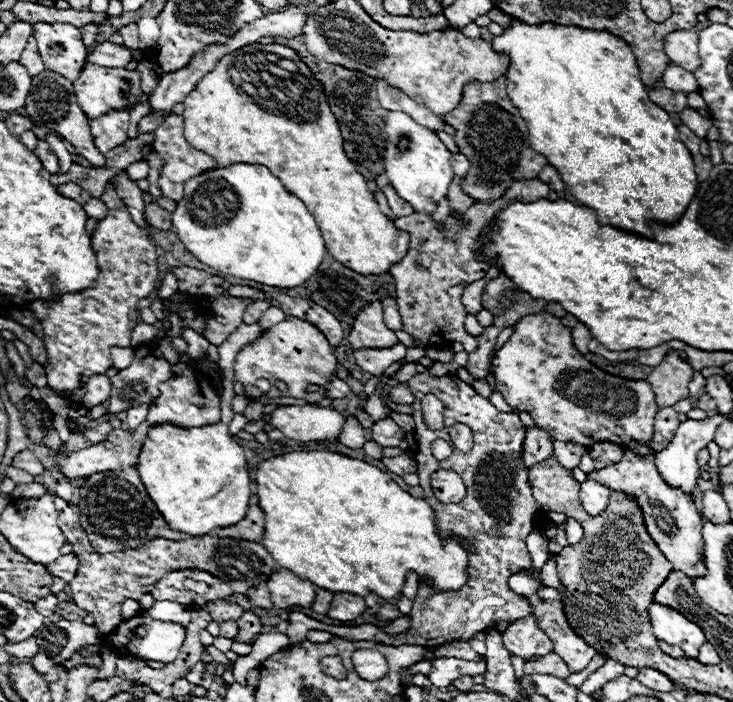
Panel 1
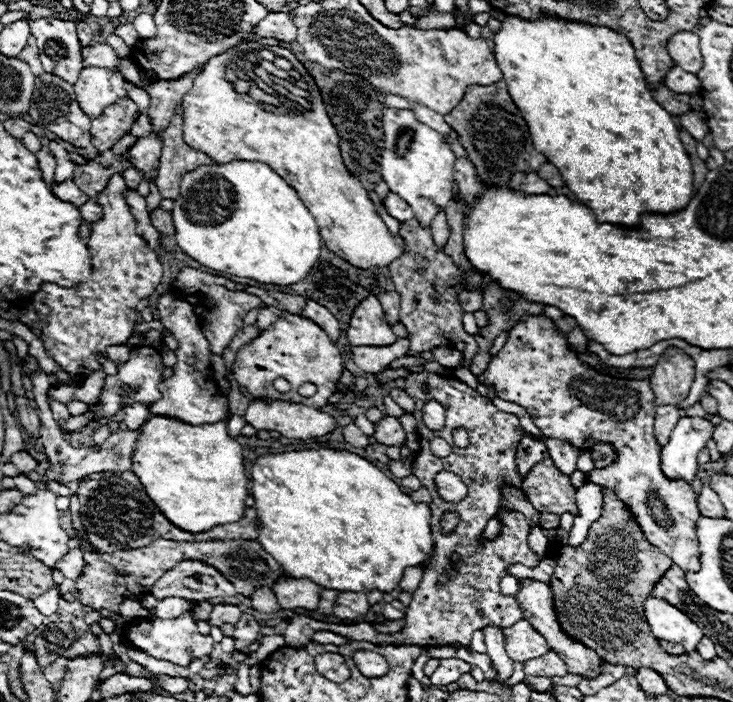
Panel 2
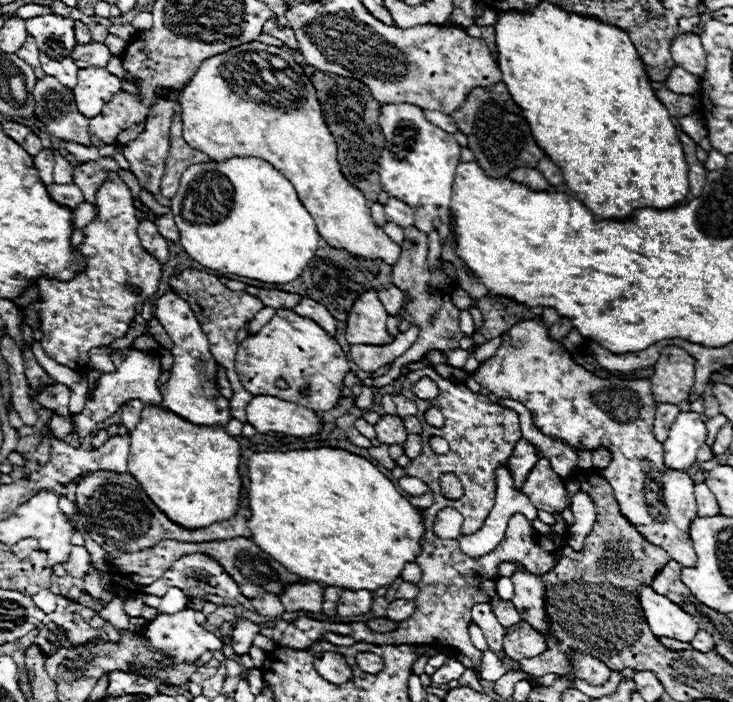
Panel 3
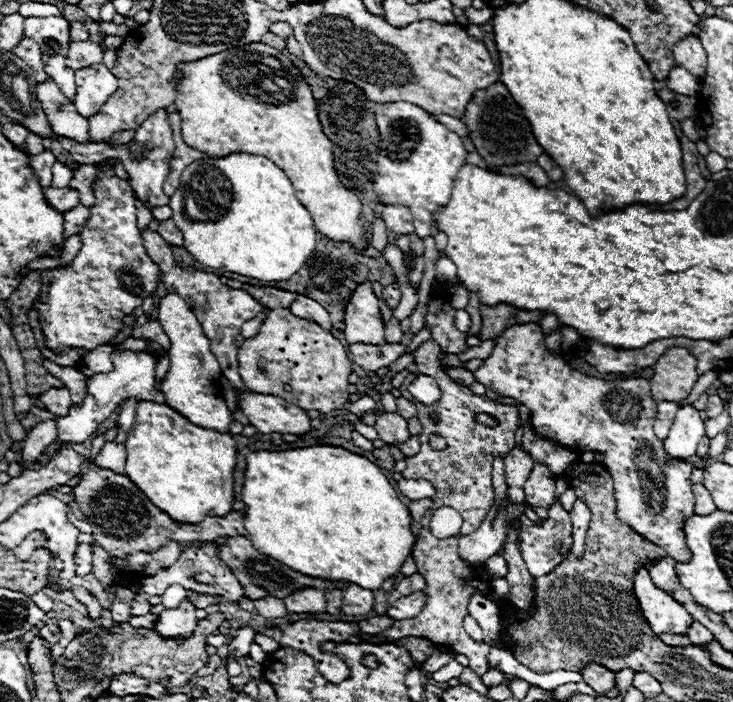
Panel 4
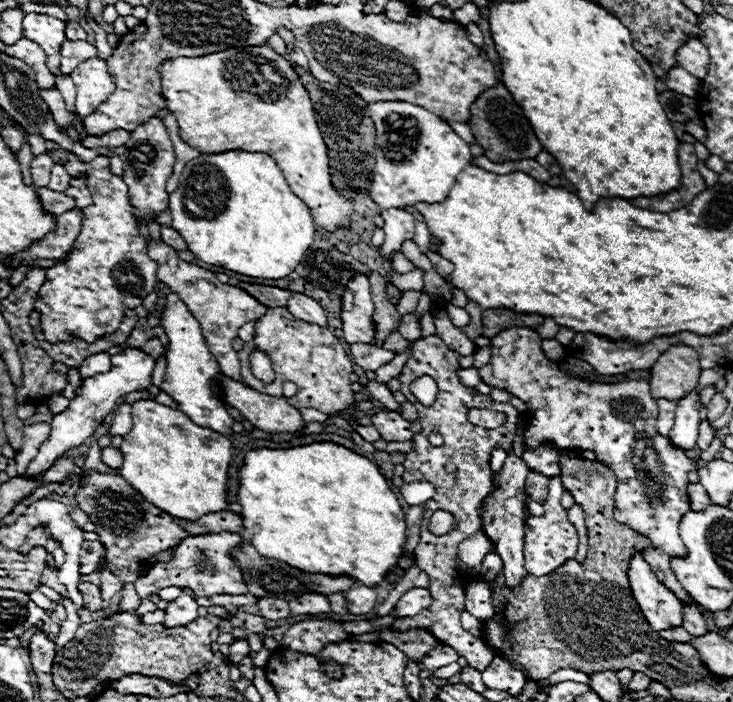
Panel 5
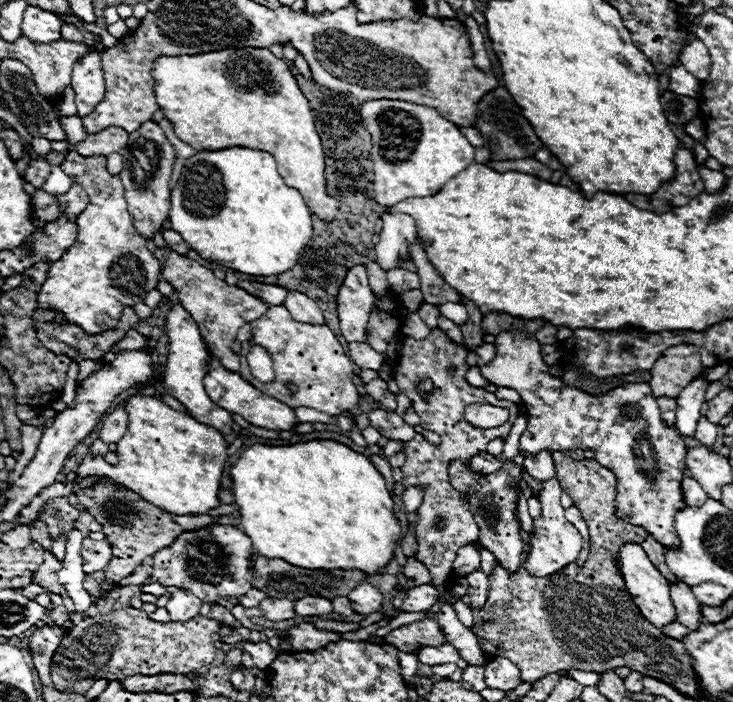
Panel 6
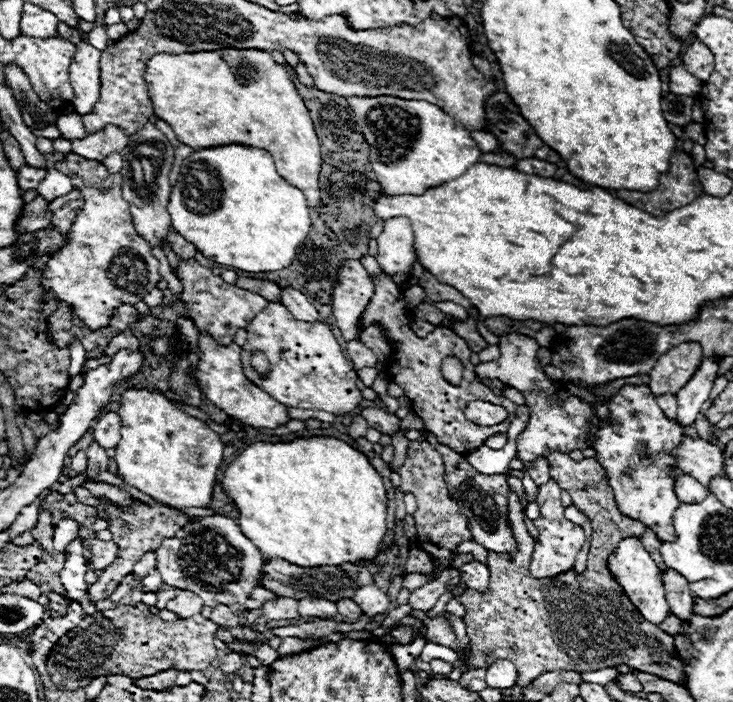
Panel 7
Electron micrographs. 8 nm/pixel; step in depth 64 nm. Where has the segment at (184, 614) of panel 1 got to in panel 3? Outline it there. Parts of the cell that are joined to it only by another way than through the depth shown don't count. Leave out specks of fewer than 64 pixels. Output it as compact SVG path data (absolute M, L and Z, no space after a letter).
M170 588L170 592L162 596L162 604L158 606L158 610L160 614L174 614L182 610L186 602L188 602L188 596L180 588Z

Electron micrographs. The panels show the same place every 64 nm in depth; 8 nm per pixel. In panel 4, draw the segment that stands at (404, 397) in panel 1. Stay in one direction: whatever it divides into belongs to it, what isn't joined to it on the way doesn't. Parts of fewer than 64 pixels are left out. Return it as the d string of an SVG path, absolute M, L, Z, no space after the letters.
M398 398L396 404L398 404L398 410L396 412L400 412L400 416L404 416L406 420L410 420L410 418L416 416L416 404L408 402L406 398Z

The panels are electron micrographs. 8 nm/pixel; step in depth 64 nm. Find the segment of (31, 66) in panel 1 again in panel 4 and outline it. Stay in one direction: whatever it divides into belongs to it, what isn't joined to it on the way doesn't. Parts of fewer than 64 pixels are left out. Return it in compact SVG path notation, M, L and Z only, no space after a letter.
M24 38L16 48L12 48L12 54L22 58L34 72L36 72L36 80L42 84L48 80L48 74L44 72L44 62L42 62L42 52L38 48L38 44L30 38Z

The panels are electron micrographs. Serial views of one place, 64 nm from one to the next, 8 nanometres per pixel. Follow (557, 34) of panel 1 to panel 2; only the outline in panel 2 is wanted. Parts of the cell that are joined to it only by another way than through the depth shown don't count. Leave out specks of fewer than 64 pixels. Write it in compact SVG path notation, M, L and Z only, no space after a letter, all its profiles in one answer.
M510 14L502 20L500 30L496 32L494 54L496 54L498 66L504 74L504 82L508 84L508 92L510 92L512 100L516 100L516 106L522 110L522 116L528 122L536 150L544 152L548 162L552 162L560 170L564 184L574 192L574 196L580 200L580 204L588 206L596 214L596 220L600 224L614 222L620 226L638 226L640 214L646 210L656 212L656 214L668 214L672 210L684 208L690 202L690 198L694 196L694 192L692 192L692 164L688 162L688 154L684 150L684 144L678 138L678 128L672 122L672 116L652 98L652 92L650 92L648 82L644 78L644 72L640 68L640 60L636 58L634 48L624 34L614 32L612 28L606 28L606 26L572 22L572 20L564 20L558 16L540 16L536 20L524 20L520 16Z

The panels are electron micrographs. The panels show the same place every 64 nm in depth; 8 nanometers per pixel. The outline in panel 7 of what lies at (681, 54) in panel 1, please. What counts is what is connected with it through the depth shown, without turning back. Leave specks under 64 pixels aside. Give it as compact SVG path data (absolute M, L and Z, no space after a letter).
M694 38L694 42L682 54L682 64L698 80L708 80L710 74L712 74L712 70L714 70L714 56L712 56L710 48L704 42L700 42L698 38Z

